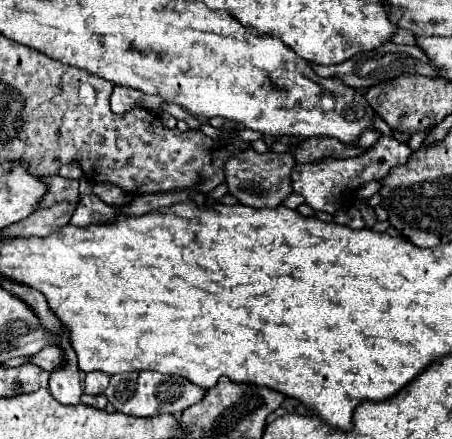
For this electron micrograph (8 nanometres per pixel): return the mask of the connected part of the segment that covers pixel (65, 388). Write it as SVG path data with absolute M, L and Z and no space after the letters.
M63 336L59 346L65 350L65 364L63 368L51 372L49 392L61 404L79 404L79 398L83 394L83 384L81 384L81 372L77 368L77 356L71 348L71 342L63 340Z

